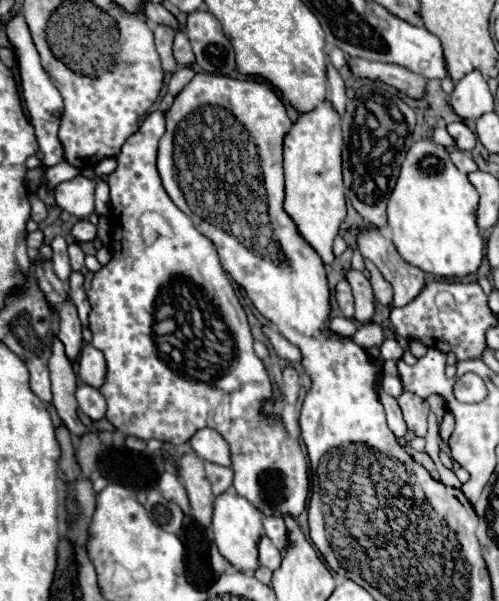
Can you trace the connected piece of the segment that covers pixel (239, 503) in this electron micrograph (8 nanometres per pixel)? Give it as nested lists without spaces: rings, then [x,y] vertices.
[[[224,491],[214,501],[212,531],[220,553],[238,569],[238,571],[256,571],[258,569],[258,539],[264,535],[260,511],[244,497]]]

